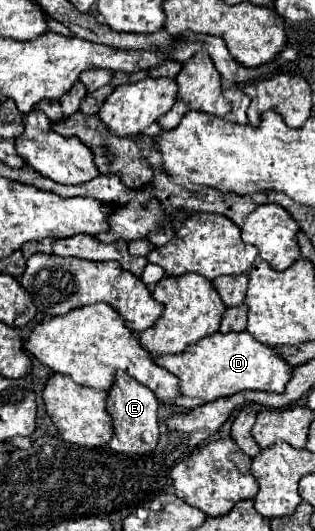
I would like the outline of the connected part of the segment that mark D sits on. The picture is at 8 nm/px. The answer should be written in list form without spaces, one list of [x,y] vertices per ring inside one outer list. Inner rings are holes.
[[[216,332],[180,354],[168,354],[154,358],[156,364],[172,372],[180,380],[180,392],[184,396],[202,398],[206,402],[222,396],[232,396],[242,390],[264,390],[282,394],[294,368],[272,346],[260,344],[250,332]]]

